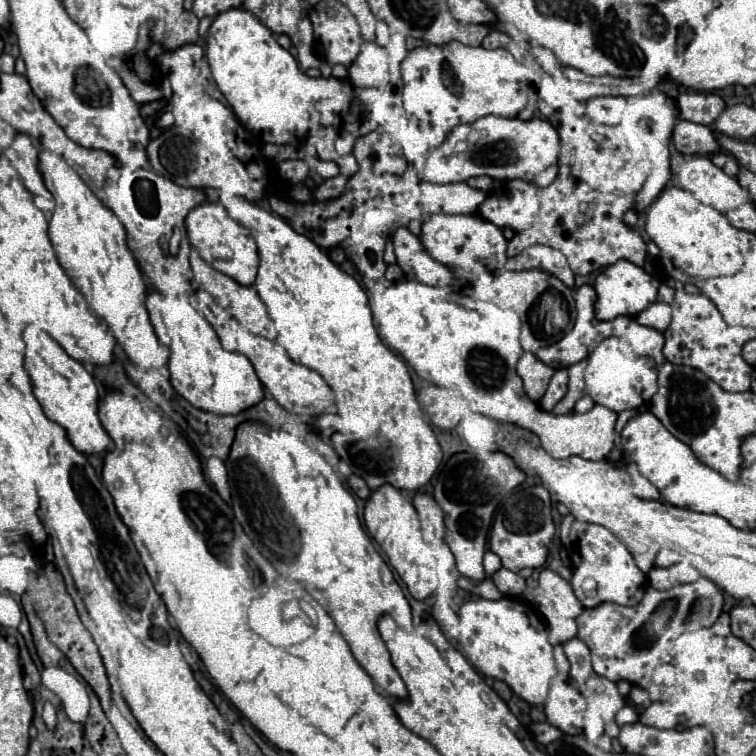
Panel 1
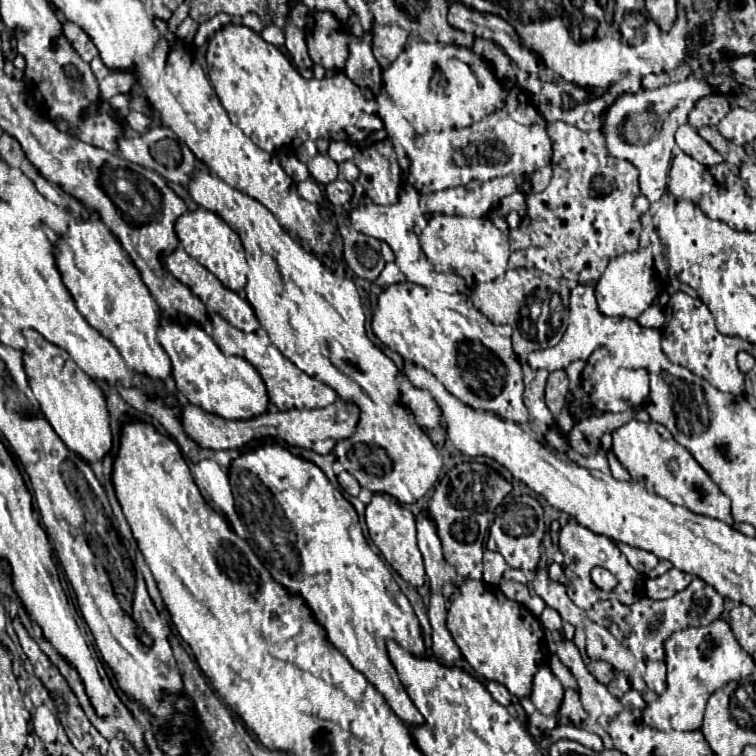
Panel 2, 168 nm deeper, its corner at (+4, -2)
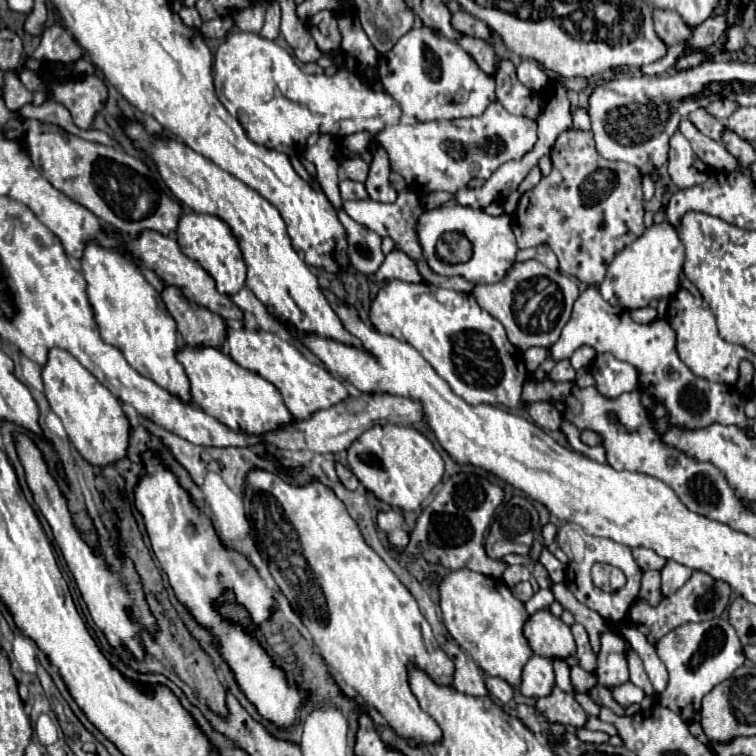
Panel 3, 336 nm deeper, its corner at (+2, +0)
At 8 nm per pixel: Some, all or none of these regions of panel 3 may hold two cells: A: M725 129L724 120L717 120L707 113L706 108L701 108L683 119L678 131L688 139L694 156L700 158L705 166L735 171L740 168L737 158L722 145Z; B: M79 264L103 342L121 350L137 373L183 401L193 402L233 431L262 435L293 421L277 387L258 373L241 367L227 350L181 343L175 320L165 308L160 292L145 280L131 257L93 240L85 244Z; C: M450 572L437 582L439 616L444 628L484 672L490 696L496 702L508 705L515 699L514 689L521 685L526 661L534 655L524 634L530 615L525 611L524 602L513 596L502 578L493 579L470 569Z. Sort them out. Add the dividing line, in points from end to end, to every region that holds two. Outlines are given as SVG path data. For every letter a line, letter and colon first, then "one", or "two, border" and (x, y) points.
A: two, border (688, 117), (702, 132), (710, 138), (721, 142)
B: two, border (181, 343), (175, 350), (175, 355), (188, 378), (191, 401)
C: two, border (485, 677), (487, 675), (498, 676), (506, 680), (514, 688)

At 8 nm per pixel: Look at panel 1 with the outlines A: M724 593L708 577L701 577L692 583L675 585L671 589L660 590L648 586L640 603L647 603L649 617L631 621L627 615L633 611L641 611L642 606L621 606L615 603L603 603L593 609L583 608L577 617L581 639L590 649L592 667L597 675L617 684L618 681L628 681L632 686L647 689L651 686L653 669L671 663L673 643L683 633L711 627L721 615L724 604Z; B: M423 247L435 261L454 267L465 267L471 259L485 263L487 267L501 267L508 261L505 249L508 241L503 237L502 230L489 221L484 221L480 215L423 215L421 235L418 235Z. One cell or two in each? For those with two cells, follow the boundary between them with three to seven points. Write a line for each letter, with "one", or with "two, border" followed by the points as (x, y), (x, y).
A: one
B: one

